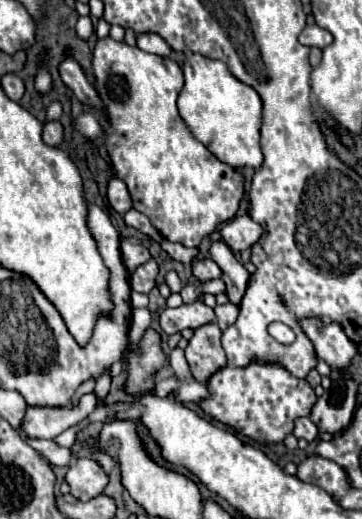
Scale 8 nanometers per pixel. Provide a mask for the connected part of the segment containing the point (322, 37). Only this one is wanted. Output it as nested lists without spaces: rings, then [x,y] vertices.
[[[312,24],[312,26],[306,26],[304,30],[302,30],[302,34],[300,34],[300,42],[304,44],[304,46],[318,46],[318,48],[326,48],[328,44],[332,44],[332,34],[328,32],[328,30],[324,30],[324,28],[320,28],[320,26],[316,26],[316,24]]]

